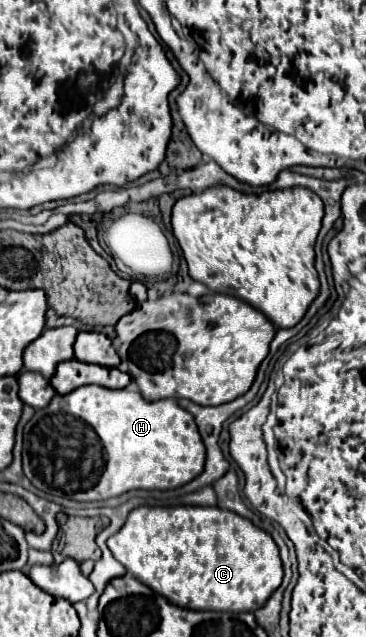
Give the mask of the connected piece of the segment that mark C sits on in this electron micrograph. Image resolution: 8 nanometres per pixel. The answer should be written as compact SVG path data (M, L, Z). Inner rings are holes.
M137 507L129 513L121 531L109 537L107 547L133 577L151 587L155 593L167 597L171 603L187 609L233 613L257 611L283 581L283 563L273 537L255 527L249 519L219 507Z

